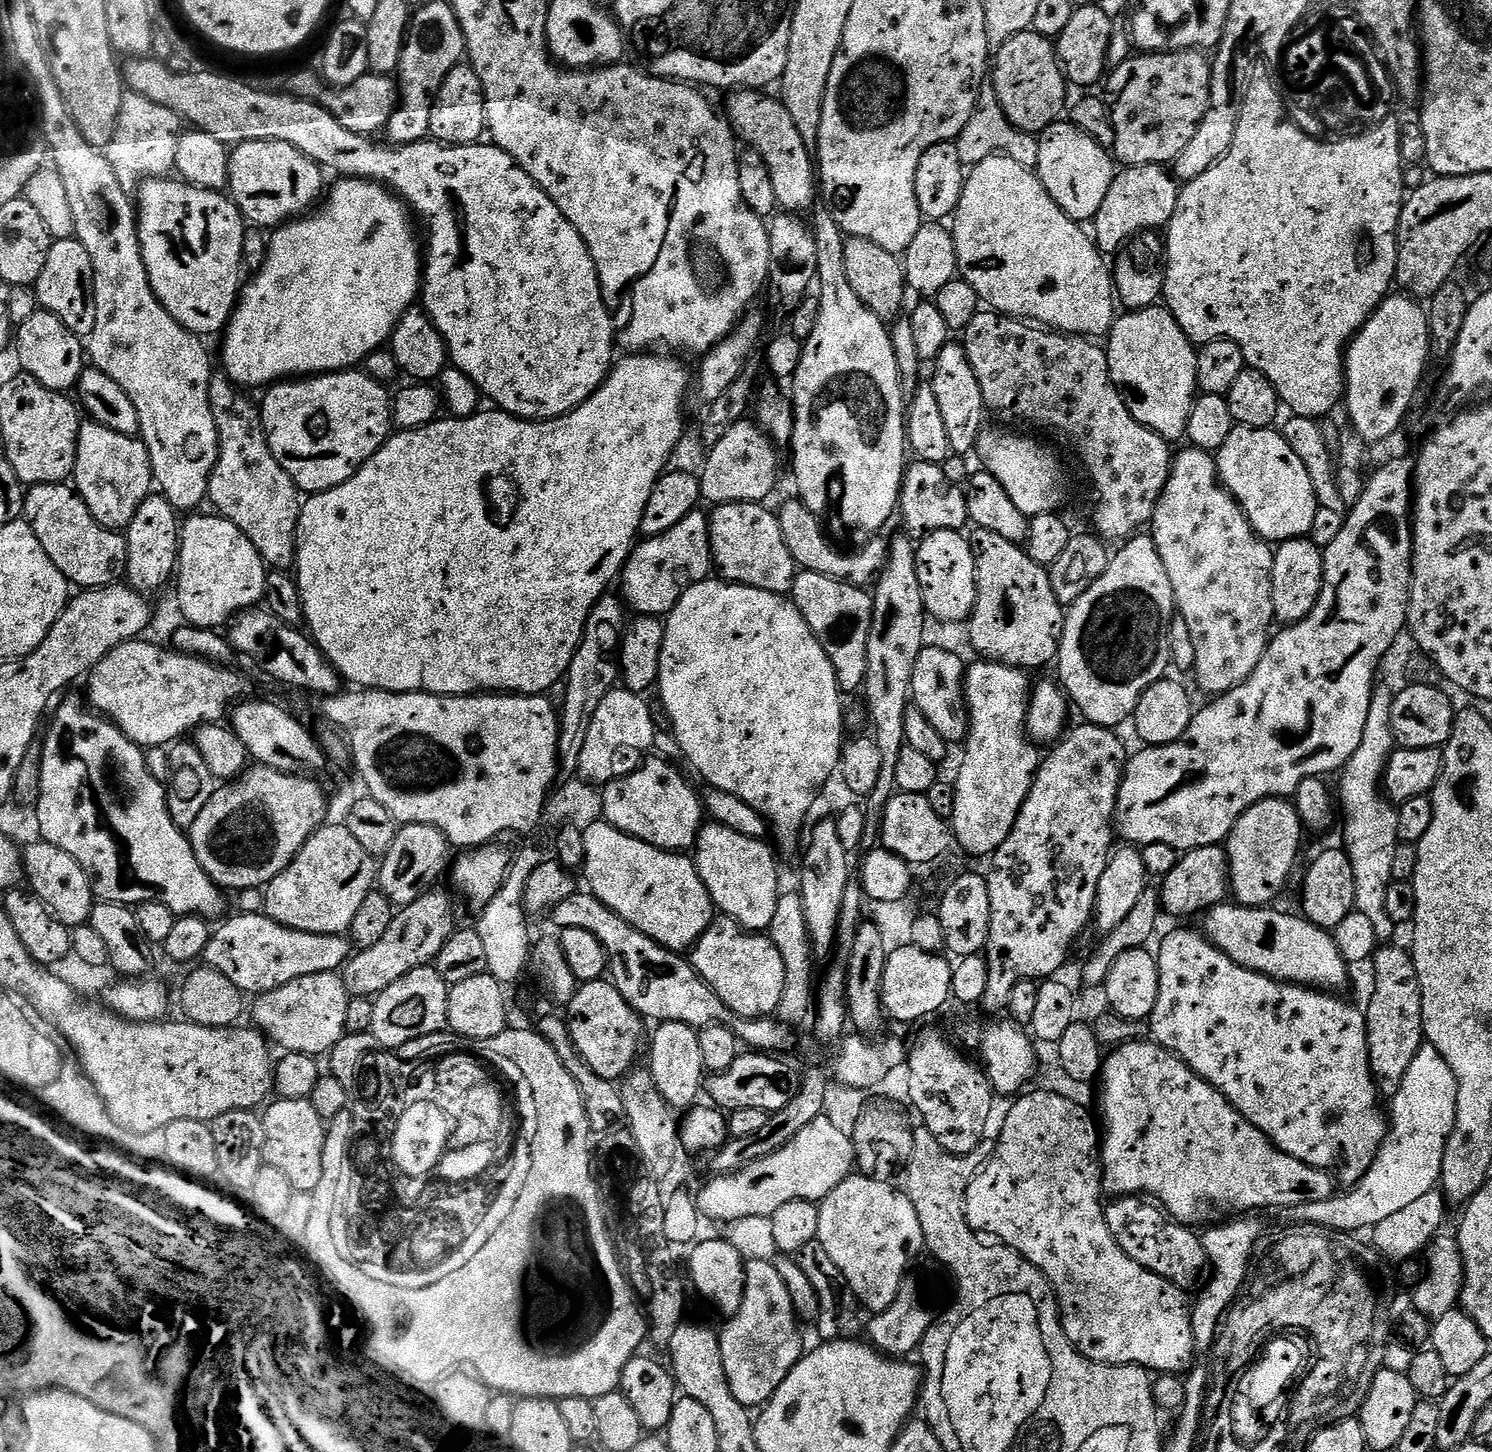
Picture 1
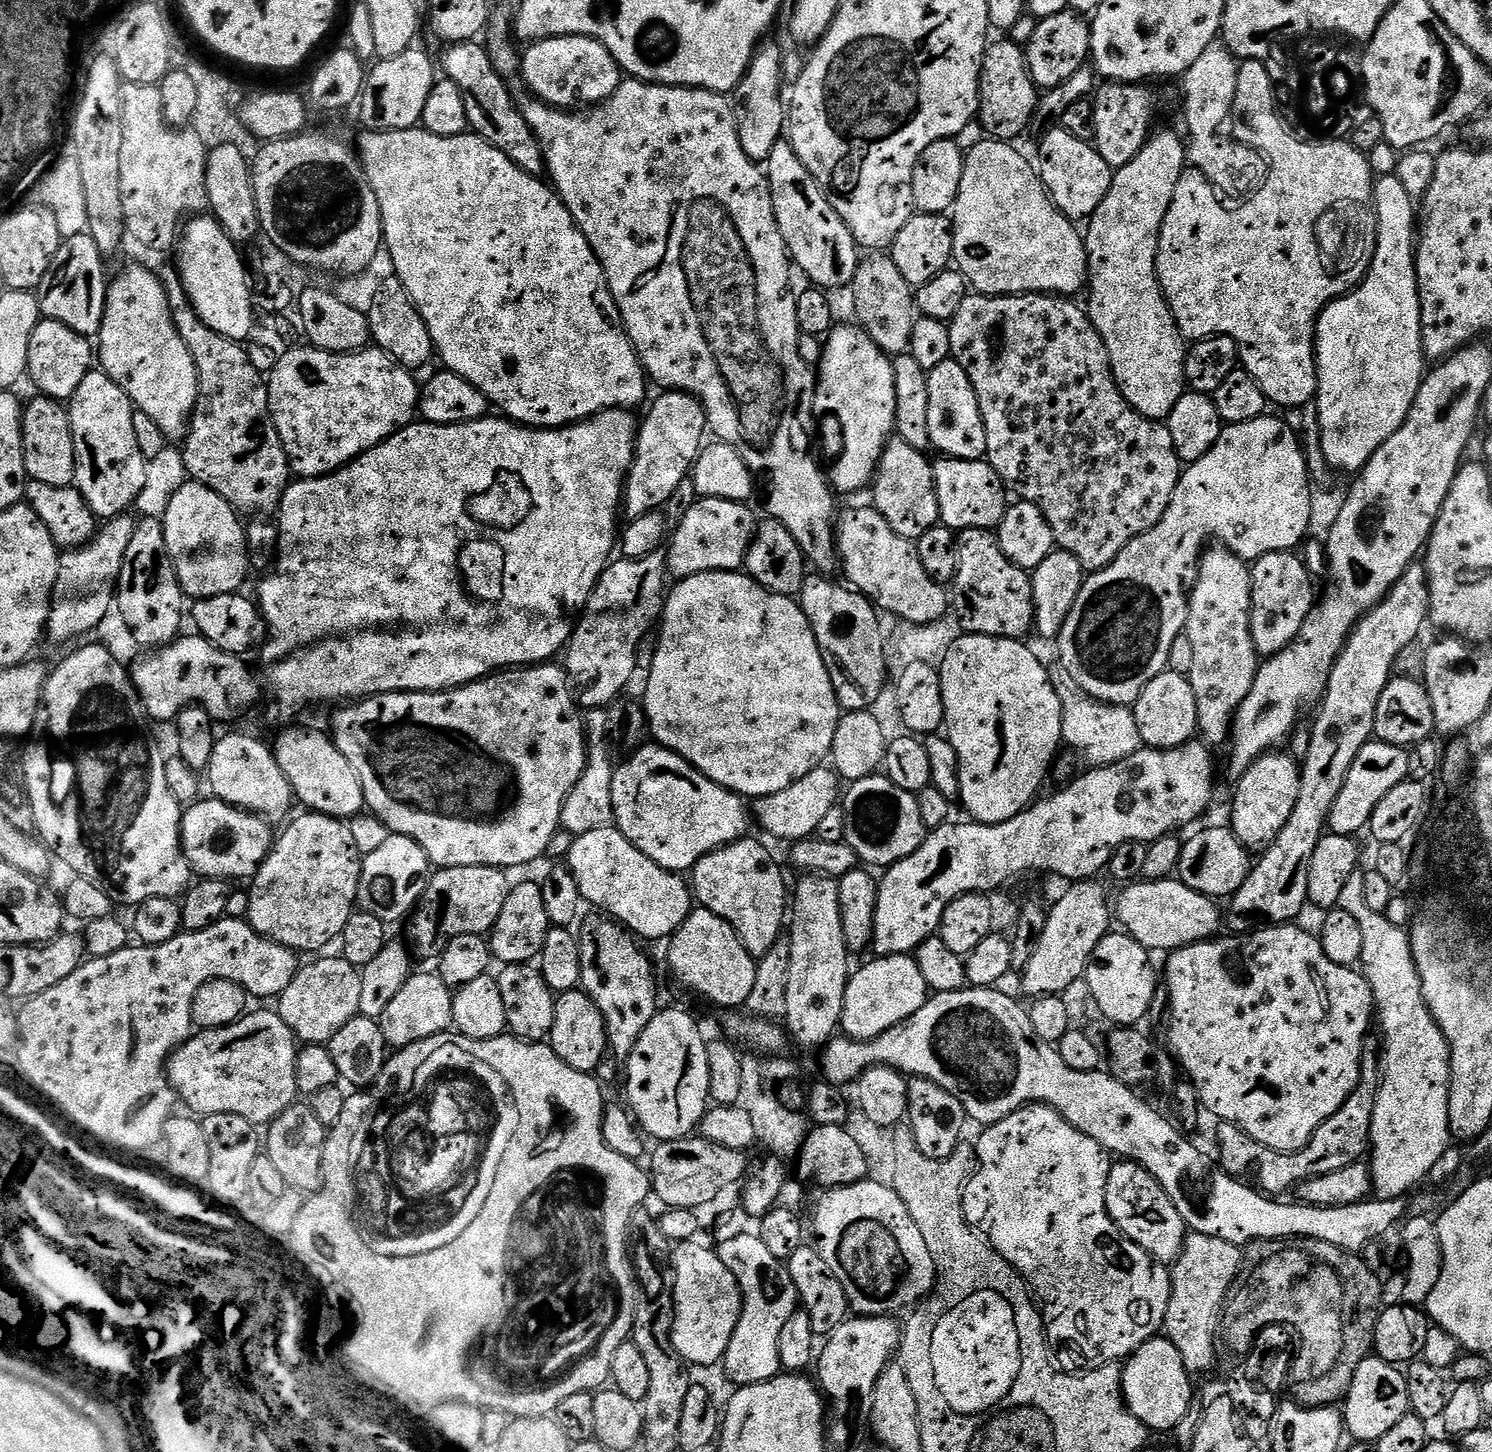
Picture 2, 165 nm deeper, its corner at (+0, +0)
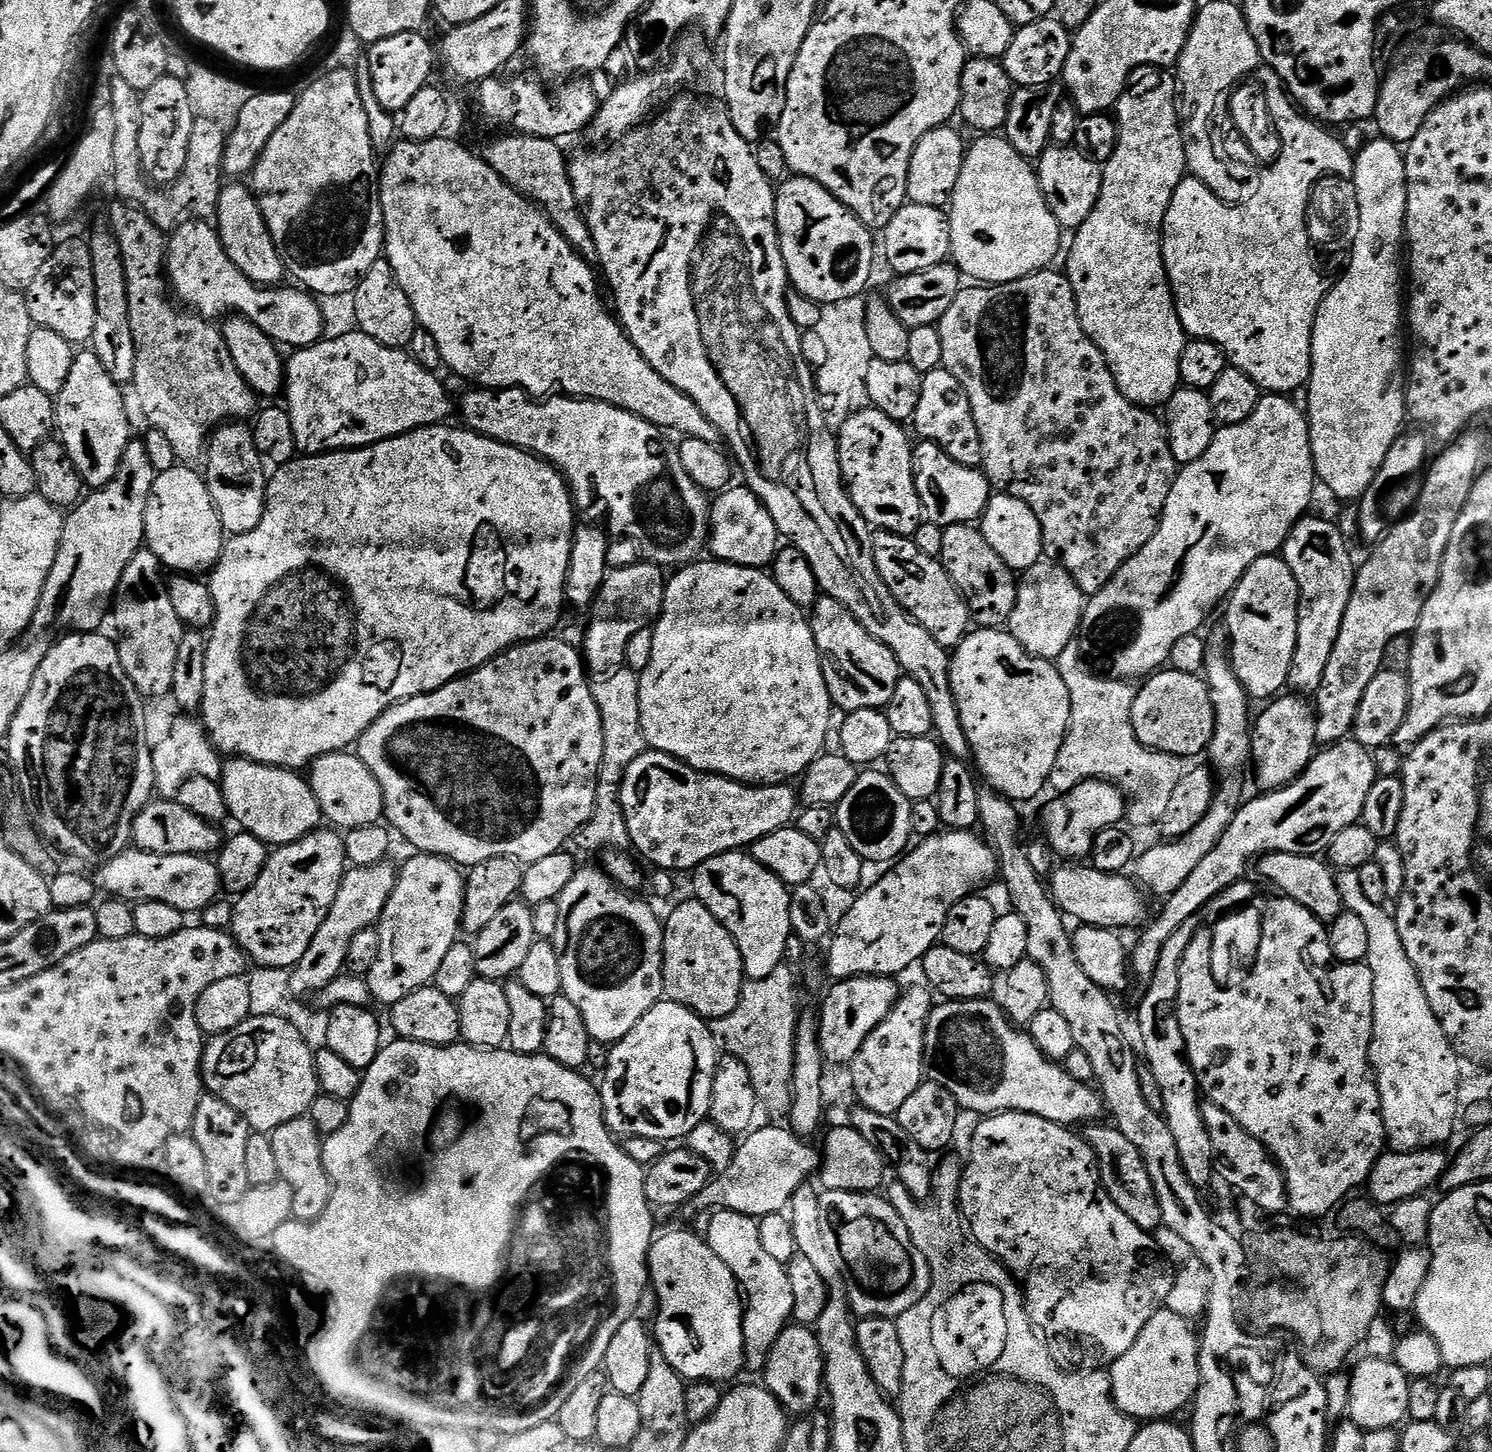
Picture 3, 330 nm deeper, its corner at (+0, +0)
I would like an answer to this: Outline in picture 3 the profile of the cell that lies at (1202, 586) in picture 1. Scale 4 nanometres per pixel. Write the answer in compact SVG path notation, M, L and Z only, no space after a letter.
M1219 631L1212 637L1207 637L1206 662L1202 673L1202 679L1210 690L1210 702L1214 706L1214 735L1208 743L1206 756L1207 759L1212 759L1210 764L1218 777L1216 793L1210 810L1206 810L1206 818L1202 818L1202 822L1198 822L1198 826L1190 830L1190 834L1177 840L1159 842L1160 844L1154 845L1153 848L1148 848L1145 852L1143 849L1139 853L1134 864L1137 876L1135 879L1145 893L1153 892L1154 895L1160 896L1159 898L1174 894L1174 890L1178 890L1178 886L1182 886L1186 878L1190 878L1190 873L1197 868L1198 862L1202 862L1202 858L1206 858L1206 854L1210 854L1210 850L1218 846L1222 834L1226 834L1230 822L1234 822L1240 805L1246 800L1244 767L1249 767L1252 758L1251 731L1254 727L1254 716L1253 713L1248 713L1249 694L1242 682L1238 682L1238 674L1234 674L1232 669L1227 631Z

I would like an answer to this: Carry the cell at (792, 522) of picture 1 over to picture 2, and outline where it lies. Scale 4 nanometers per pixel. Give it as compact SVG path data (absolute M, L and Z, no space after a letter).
M875 506L867 507L843 509L836 517L838 568L844 571L843 579L876 607L890 610L905 624L928 624L949 615L949 593L941 581L926 574L916 544L894 534L890 522Z

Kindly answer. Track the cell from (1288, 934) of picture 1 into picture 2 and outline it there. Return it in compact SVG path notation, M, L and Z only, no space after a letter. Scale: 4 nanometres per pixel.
M1178 878L1133 882L1123 889L1120 901L1115 901L1114 916L1119 927L1153 954L1171 954L1177 948L1188 948L1211 940L1220 928L1220 908L1211 896L1190 890Z

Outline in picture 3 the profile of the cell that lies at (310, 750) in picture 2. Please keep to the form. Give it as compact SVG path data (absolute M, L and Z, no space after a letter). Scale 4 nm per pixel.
M345 750L319 756L312 761L311 772L312 793L314 798L318 798L323 819L327 823L328 820L332 823L329 825L347 830L367 824L379 824L385 819L382 786L378 786L378 778L370 774L370 770L360 760L359 755Z

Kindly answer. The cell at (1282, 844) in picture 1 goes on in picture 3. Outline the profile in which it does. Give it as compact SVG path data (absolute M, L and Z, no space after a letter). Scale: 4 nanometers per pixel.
M1284 694L1281 695L1279 698L1273 699L1271 703L1267 705L1268 708L1265 710L1261 716L1257 715L1254 720L1254 727L1251 731L1252 733L1252 758L1251 763L1254 765L1256 764L1256 780L1258 783L1261 784L1261 789L1264 792L1274 792L1278 788L1285 788L1287 784L1292 784L1298 777L1301 776L1308 769L1308 763L1312 760L1314 753L1317 751L1318 748L1318 741L1316 738L1316 710L1315 707L1307 699L1301 698L1299 695L1296 694Z

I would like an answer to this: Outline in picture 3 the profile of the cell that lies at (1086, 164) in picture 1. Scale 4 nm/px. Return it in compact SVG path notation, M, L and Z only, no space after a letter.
M1049 146L1038 157L1035 165L1036 176L1040 180L1040 189L1060 223L1061 229L1075 230L1090 218L1094 206L1098 202L1098 194L1102 190L1104 173L1101 165L1091 156L1080 151L1075 146Z

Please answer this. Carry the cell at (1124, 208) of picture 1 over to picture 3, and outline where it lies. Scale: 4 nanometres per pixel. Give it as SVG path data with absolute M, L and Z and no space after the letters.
M1151 66L1137 68L1132 73L1131 78L1128 79L1128 87L1124 89L1124 95L1120 97L1120 101L1116 104L1114 120L1118 125L1116 149L1112 151L1108 160L1103 161L1102 190L1098 194L1098 202L1094 206L1090 218L1086 218L1086 222L1082 222L1082 226L1075 229L1073 236L1076 237L1073 238L1072 249L1068 252L1066 275L1076 295L1076 309L1078 310L1078 318L1082 322L1082 330L1086 330L1086 334L1092 339L1094 346L1098 346L1098 350L1102 350L1102 354L1114 374L1114 382L1118 386L1118 390L1122 390L1122 394L1131 404L1138 404L1142 408L1156 410L1167 405L1169 398L1176 393L1177 388L1181 387L1180 363L1182 362L1182 350L1189 342L1189 337L1178 318L1176 299L1172 296L1172 287L1164 269L1164 242L1162 239L1164 215L1166 210L1170 210L1174 190L1178 190L1180 183L1186 179L1187 162L1184 153L1184 136L1181 132L1181 109L1178 107L1177 77L1166 68L1153 68Z

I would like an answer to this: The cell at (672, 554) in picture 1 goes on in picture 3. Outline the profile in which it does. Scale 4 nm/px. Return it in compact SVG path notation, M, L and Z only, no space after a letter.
M747 486L729 487L711 501L712 531L710 552L715 559L726 564L737 564L743 568L767 569L776 563L776 554L782 547L782 537L770 510Z

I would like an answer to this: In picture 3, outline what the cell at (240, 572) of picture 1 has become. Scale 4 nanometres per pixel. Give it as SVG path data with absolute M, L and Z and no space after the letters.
M177 466L159 473L146 506L147 551L153 552L165 569L176 574L207 573L220 561L226 543L222 518L214 506L214 498L210 498L207 479L192 468L195 467Z

